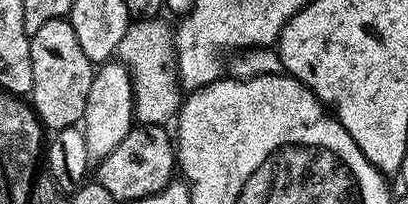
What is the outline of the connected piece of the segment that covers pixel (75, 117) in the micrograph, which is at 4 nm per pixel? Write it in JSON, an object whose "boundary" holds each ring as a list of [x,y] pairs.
{"boundary":[[[69,19],[53,20],[40,26],[30,38],[32,54],[32,107],[47,129],[75,127],[82,120],[84,106],[88,106],[88,89],[92,86],[96,68],[76,39]]]}

